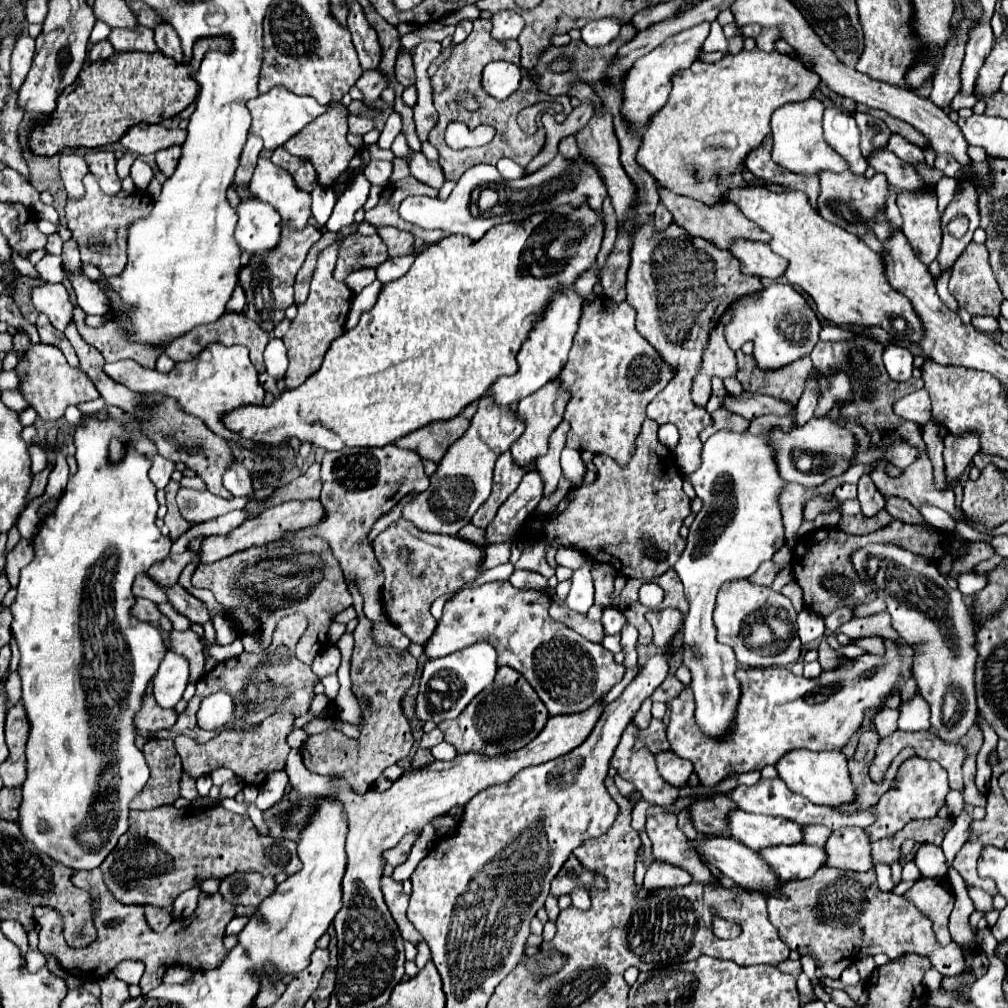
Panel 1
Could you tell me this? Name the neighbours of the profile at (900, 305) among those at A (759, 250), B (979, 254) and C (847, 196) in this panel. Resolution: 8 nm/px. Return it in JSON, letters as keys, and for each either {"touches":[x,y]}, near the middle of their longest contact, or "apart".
{"A":{"touches":[780,256]},"B":"apart","C":{"touches":[838,225]}}

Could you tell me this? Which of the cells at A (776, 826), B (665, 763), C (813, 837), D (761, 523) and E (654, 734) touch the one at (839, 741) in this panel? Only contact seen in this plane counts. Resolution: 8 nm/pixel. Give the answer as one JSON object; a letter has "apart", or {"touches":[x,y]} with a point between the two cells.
{"A":"apart","B":{"touches":[684,758]},"C":"apart","D":{"touches":[734,713]},"E":{"touches":[666,736]}}

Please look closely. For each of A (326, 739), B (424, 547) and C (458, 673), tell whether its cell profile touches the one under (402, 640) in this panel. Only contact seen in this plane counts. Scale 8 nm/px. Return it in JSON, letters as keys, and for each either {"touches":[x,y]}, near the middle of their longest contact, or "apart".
{"A":{"touches":[383,645]},"B":{"touches":[401,631]},"C":"apart"}

